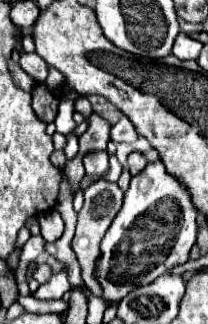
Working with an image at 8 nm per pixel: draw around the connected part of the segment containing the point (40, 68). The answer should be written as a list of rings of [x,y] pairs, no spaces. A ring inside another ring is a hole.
[[[33,52],[33,54],[21,54],[21,62],[19,64],[37,82],[43,82],[47,78],[47,74],[49,74],[47,62],[37,52]]]

